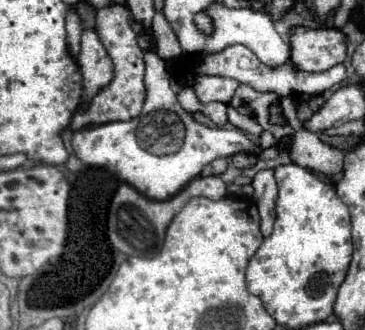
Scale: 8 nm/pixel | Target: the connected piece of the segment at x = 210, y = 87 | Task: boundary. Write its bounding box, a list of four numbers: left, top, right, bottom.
[194,75,238,103]

